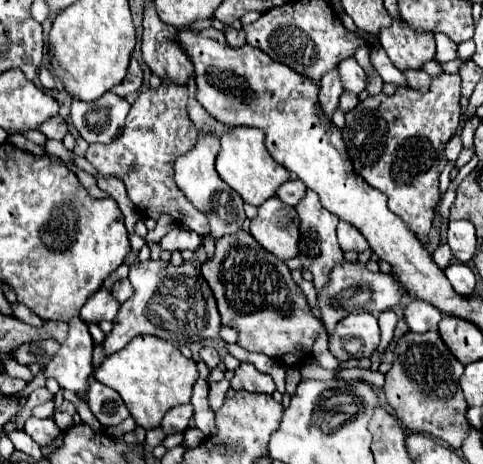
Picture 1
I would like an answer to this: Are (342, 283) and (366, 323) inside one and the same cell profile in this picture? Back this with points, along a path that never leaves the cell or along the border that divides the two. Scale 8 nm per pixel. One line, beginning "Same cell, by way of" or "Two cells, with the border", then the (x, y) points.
Two cells, with the border (332, 334), (335, 330), (336, 324), (340, 322), (341, 319), (344, 319), (346, 316), (348, 316), (348, 314), (369, 312), (370, 314), (377, 316)

